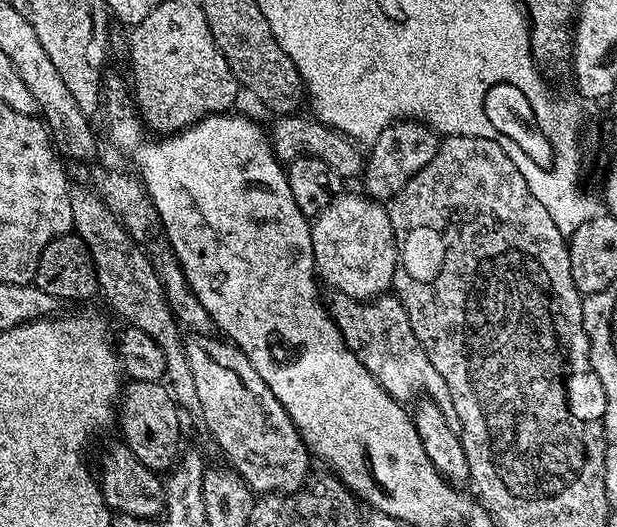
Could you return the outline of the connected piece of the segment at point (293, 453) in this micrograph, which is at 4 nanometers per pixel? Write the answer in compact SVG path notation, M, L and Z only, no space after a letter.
M193 334L185 340L185 353L189 355L191 378L195 378L195 390L199 390L199 416L205 419L215 443L221 447L234 472L238 472L248 488L257 494L288 494L297 491L310 479L311 453L305 447L297 427L291 422L287 410L271 394L269 384L259 378L255 366L245 353L228 339L215 340L210 334Z

